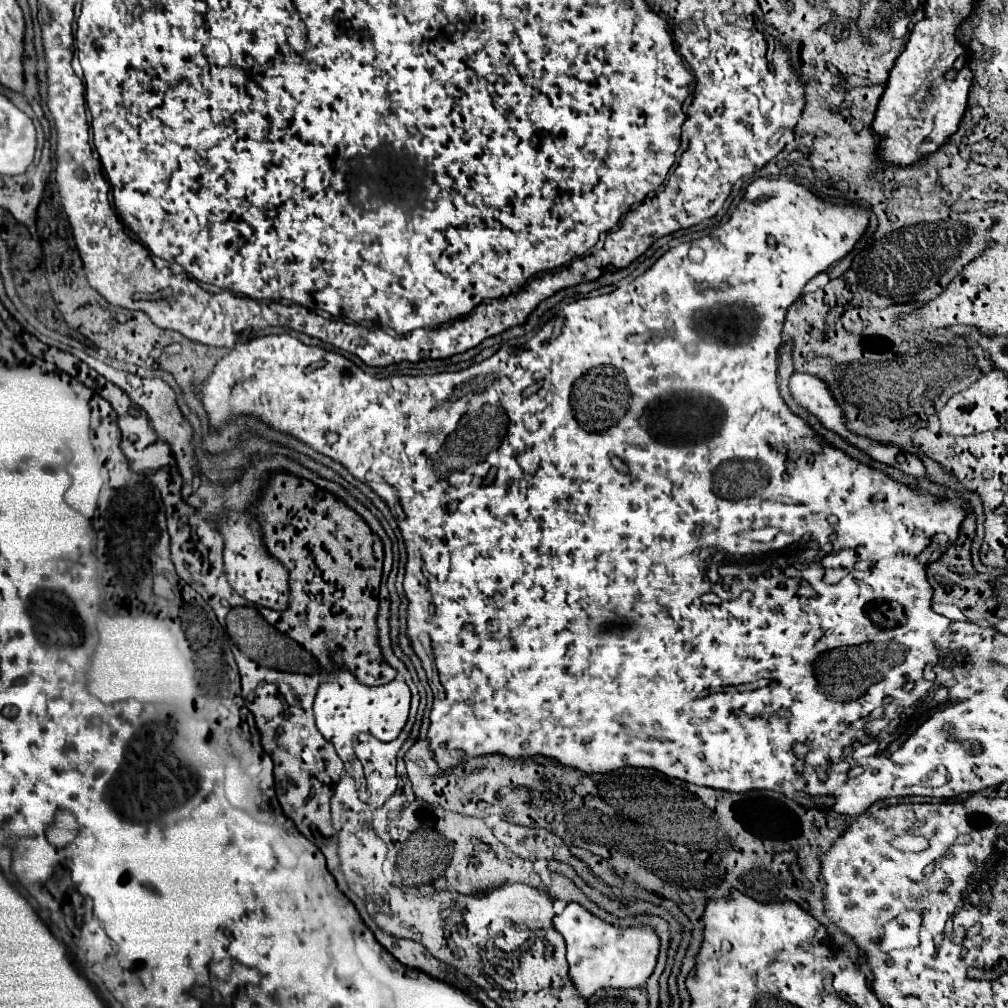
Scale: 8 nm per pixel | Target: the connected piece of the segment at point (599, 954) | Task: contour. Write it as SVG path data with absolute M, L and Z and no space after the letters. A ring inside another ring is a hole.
M577 902L567 904L567 908L553 918L553 928L565 938L569 978L583 998L591 998L607 988L641 988L655 968L659 938L651 928L607 926Z

